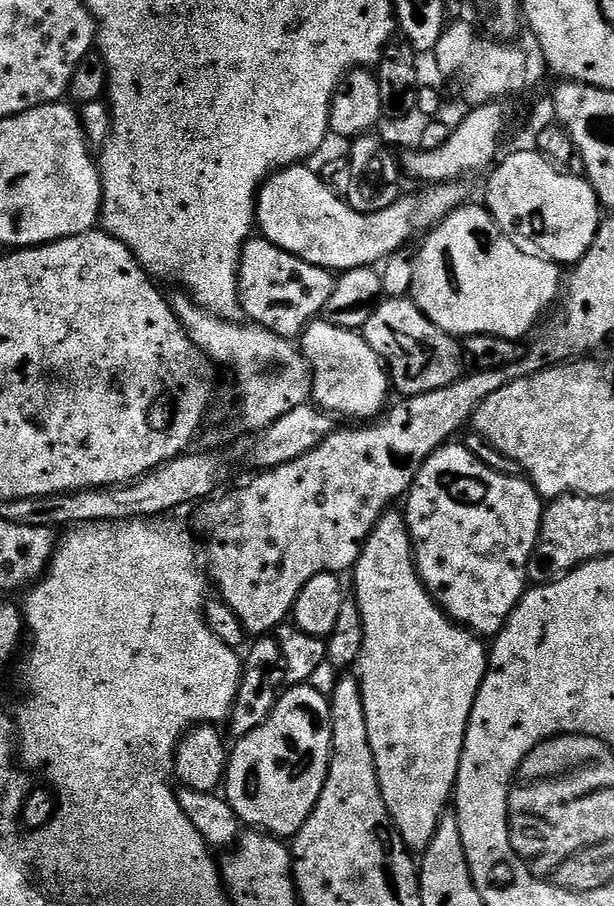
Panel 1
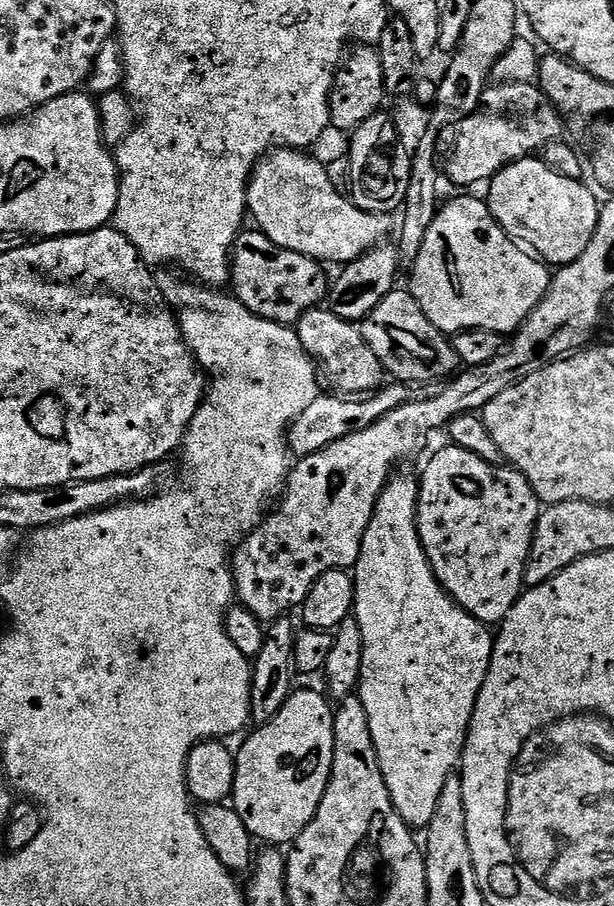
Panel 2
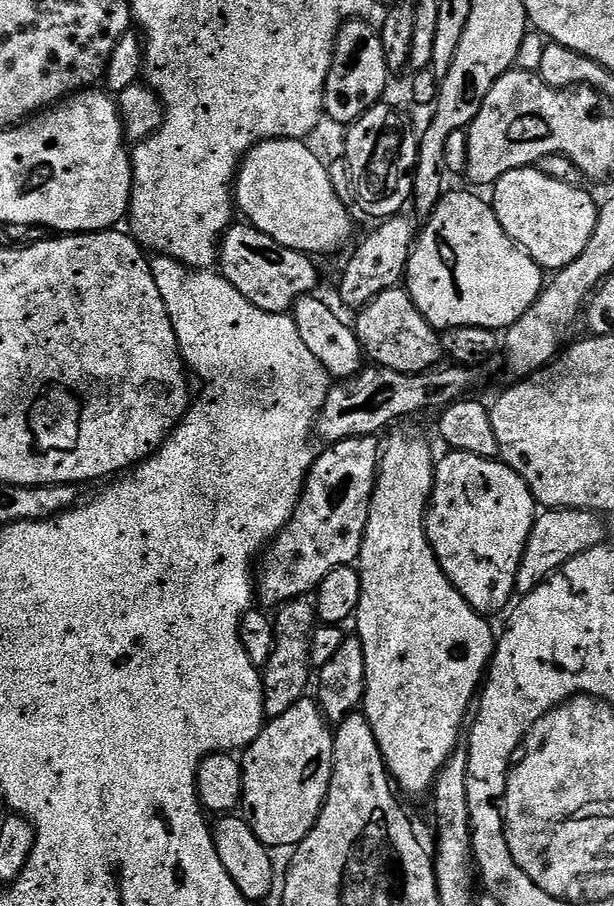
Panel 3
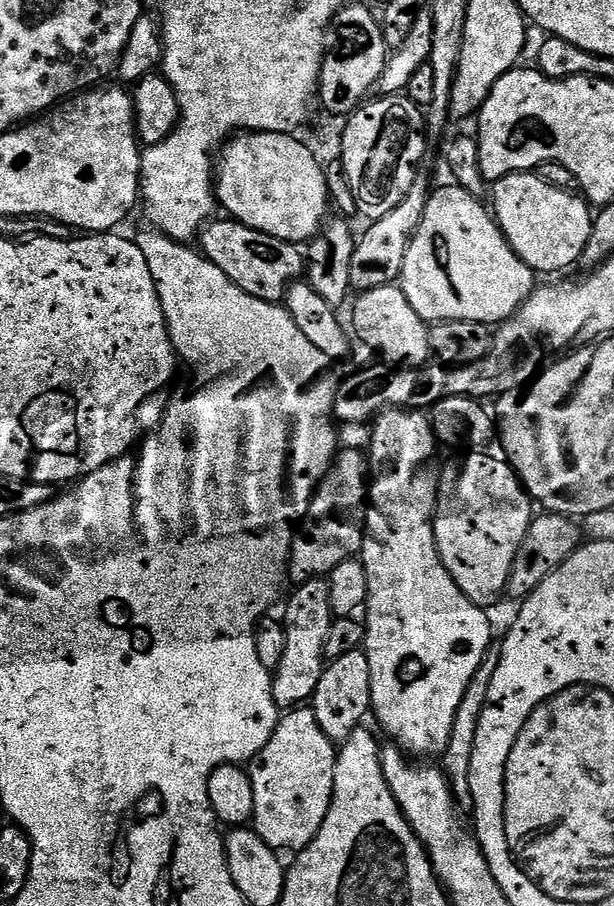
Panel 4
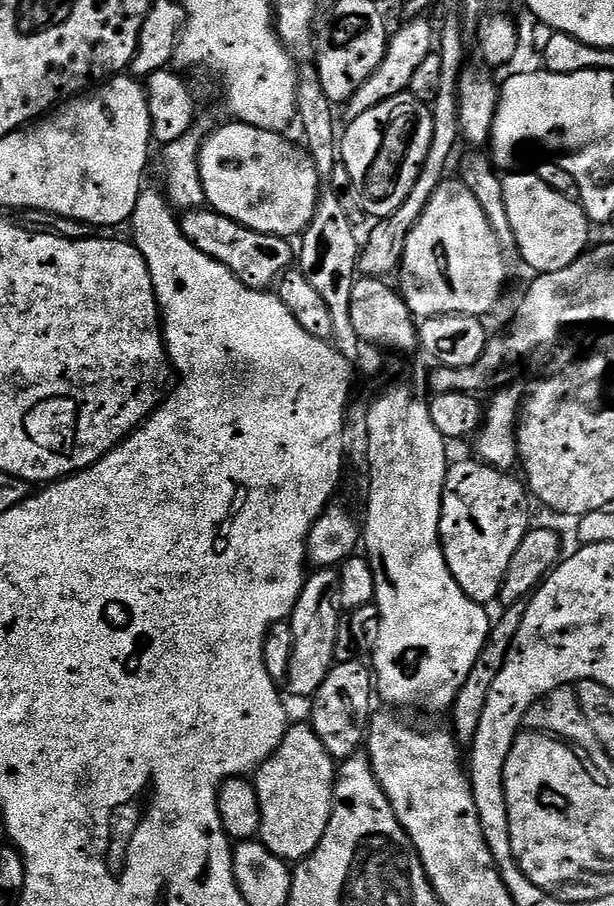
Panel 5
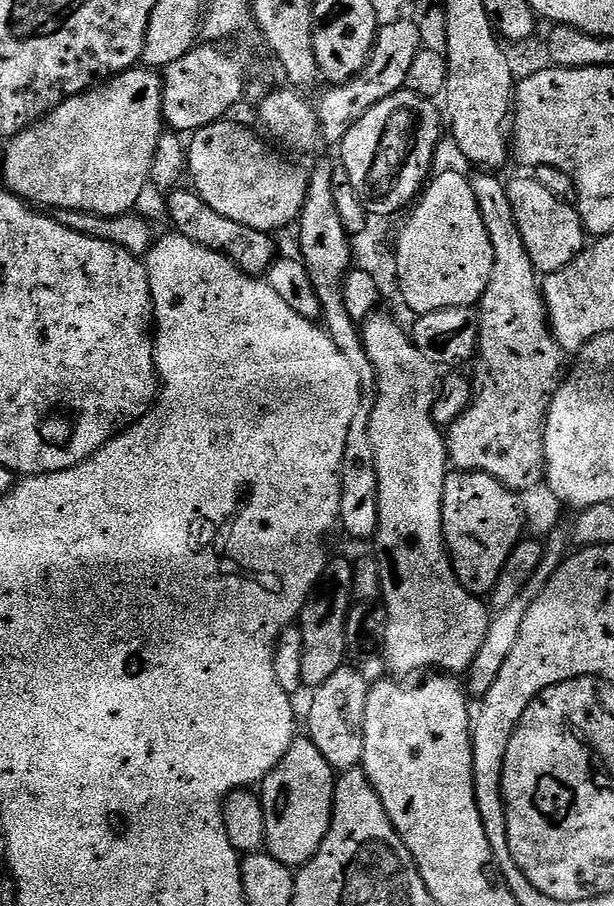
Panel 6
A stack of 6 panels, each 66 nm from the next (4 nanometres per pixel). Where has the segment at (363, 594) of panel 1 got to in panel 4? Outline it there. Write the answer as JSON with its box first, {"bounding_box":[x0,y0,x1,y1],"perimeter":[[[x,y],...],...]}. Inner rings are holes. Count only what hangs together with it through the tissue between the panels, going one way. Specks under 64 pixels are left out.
{"bounding_box":[360,408,494,757],"perimeter":[[[393,408],[380,413],[375,417],[371,425],[370,445],[370,480],[366,501],[366,519],[364,521],[364,546],[360,550],[360,559],[366,570],[366,582],[368,583],[368,603],[366,613],[368,620],[364,624],[363,651],[368,654],[370,662],[370,678],[372,679],[372,706],[371,711],[376,712],[376,720],[384,727],[384,732],[389,736],[389,741],[394,742],[395,747],[401,752],[411,756],[436,756],[439,757],[446,750],[450,742],[450,730],[454,730],[454,714],[458,714],[458,706],[462,702],[462,694],[466,694],[466,686],[470,686],[470,678],[474,678],[474,670],[482,666],[482,658],[486,650],[494,642],[492,636],[492,624],[488,621],[489,613],[479,608],[454,582],[454,578],[446,570],[446,566],[440,557],[440,551],[436,549],[436,535],[432,529],[432,521],[436,515],[436,498],[438,495],[438,464],[436,468],[436,448],[438,441],[432,431],[432,421],[423,411],[405,410]]]}

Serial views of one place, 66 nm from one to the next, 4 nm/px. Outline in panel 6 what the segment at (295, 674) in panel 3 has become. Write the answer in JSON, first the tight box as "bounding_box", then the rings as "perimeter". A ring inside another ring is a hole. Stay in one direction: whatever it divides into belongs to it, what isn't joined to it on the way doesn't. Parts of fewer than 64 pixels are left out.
{"bounding_box":[298,559,354,689],"perimeter":[[[333,559],[298,617],[298,626],[302,630],[302,682],[305,689],[320,688],[322,682],[327,682],[333,676],[334,670],[345,667],[348,656],[346,622],[354,603],[353,567],[351,559]]]}

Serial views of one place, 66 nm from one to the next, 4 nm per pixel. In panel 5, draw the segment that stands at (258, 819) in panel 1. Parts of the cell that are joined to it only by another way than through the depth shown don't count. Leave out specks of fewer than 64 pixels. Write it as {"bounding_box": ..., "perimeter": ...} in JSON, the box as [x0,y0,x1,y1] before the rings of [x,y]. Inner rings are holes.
{"bounding_box":[255,723,337,860],"perimeter":[[[293,723],[274,754],[255,769],[256,797],[260,803],[258,839],[279,860],[304,860],[322,842],[332,813],[337,771],[332,755],[307,723]]]}

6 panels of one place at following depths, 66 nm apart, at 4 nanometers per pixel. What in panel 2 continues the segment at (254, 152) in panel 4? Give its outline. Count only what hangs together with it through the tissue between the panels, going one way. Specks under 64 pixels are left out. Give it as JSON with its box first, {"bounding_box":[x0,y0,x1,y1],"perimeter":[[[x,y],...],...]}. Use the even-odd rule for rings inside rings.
{"bounding_box":[248,148,393,266],"perimeter":[[[291,148],[273,150],[256,165],[252,179],[248,182],[248,210],[251,219],[256,219],[255,227],[278,246],[328,266],[349,264],[351,260],[357,260],[362,254],[385,243],[389,239],[388,231],[392,228],[393,219],[391,215],[367,212],[353,204],[349,197],[334,190],[334,182],[330,182],[327,167],[318,163],[307,151]]]}

